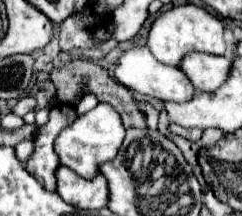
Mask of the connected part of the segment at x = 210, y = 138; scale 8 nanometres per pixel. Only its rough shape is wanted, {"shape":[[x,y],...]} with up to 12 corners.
{"shape":[[208,129],[202,133],[200,145],[216,145],[224,137],[218,129]]}

